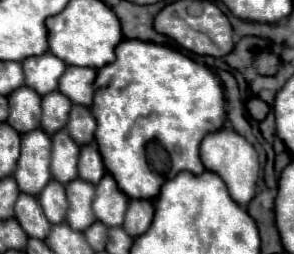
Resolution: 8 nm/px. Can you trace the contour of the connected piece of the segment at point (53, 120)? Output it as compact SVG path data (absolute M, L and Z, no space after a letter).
M53 91L43 97L41 105L43 105L41 129L45 129L45 133L49 133L49 137L51 137L53 133L57 133L65 127L69 111L71 111L71 101L63 93Z

